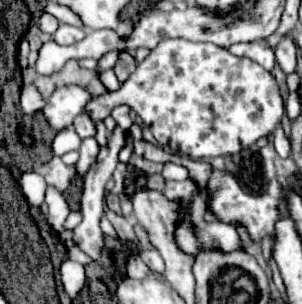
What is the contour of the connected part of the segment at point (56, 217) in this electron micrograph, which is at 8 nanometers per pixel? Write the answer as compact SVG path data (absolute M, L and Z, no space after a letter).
M49 187L49 189L47 189L47 195L45 195L45 203L49 205L47 221L51 223L51 227L53 227L55 231L61 233L63 221L65 221L67 215L69 215L69 205L67 205L65 197L63 197L55 187Z

